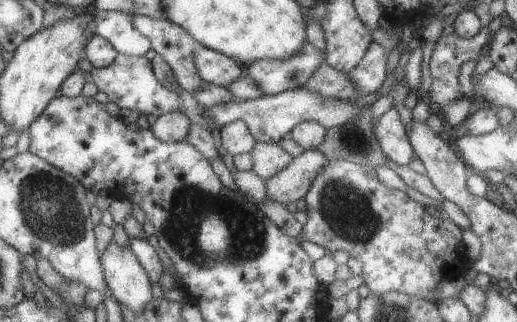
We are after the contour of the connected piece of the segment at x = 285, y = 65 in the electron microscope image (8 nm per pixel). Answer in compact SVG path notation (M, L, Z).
M307 43L304 52L289 56L287 60L256 60L246 67L246 73L253 77L265 95L276 95L306 87L317 68L326 61L327 51L319 52L313 44Z

